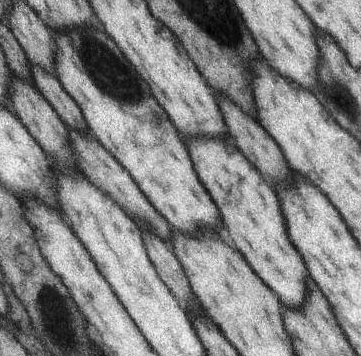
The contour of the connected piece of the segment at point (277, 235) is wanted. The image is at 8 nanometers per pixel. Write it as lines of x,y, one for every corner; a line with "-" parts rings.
190,137
185,140
194,170
220,213
222,230
243,254
252,270
286,307
301,307
307,291
307,268
287,235
280,199
274,185
237,149
232,139

